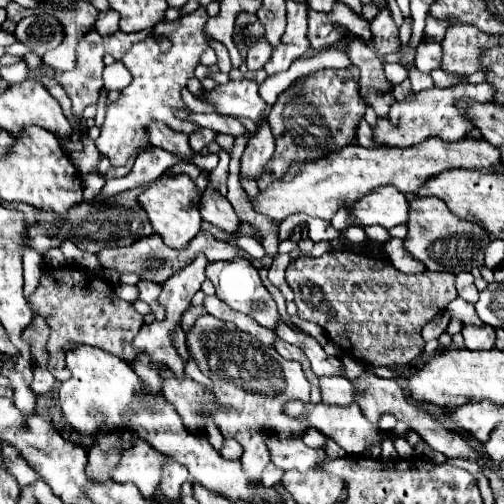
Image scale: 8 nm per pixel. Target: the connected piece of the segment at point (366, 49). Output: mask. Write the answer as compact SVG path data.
M349 37L347 55L351 63L361 71L359 89L365 103L371 105L379 117L389 117L389 107L395 103L395 97L393 85L383 73L383 59L379 59L371 45L361 43L357 37Z

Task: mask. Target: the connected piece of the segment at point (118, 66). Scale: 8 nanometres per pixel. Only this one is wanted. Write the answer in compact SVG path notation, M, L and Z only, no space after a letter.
M115 61L113 65L105 67L103 81L105 81L105 87L109 91L113 91L113 89L121 91L121 89L125 89L131 83L131 73L127 71L127 67L121 61Z

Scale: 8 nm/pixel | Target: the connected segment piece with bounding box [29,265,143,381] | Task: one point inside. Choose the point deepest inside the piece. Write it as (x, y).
(79, 307)

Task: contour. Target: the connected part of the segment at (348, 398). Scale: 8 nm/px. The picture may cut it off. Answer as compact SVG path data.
M319 377L319 389L321 389L321 403L327 405L351 405L353 399L353 385L345 377Z

